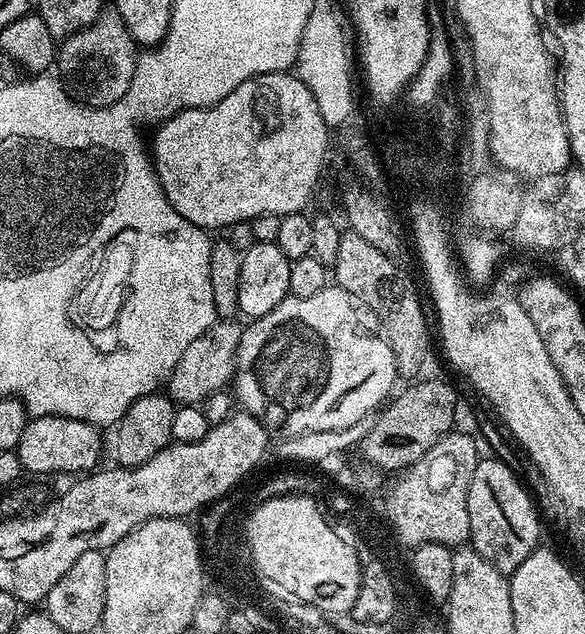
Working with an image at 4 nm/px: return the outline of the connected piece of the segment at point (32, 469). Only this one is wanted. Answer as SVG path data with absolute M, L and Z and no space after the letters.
M37 415L29 418L22 437L18 437L16 456L22 461L25 472L32 475L52 475L55 471L65 471L68 477L97 470L100 459L101 428L94 423L67 419L57 415Z

